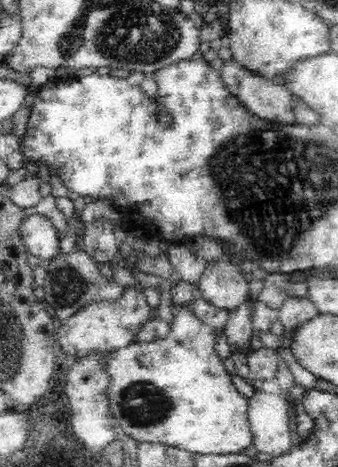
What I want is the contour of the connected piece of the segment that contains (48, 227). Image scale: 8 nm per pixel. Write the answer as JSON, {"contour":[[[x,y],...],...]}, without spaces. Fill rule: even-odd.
{"contour":[[[40,213],[25,216],[20,233],[28,253],[41,261],[50,261],[59,254],[60,235],[50,217]]]}

